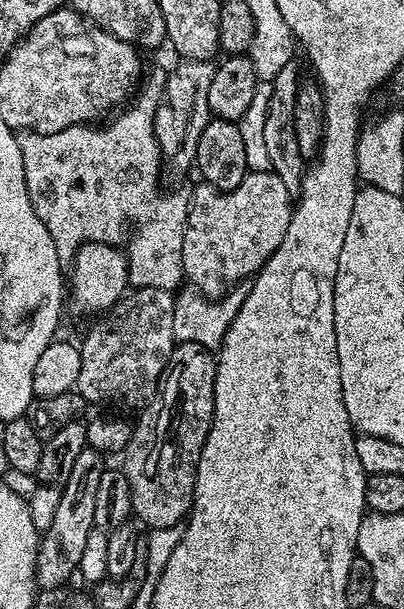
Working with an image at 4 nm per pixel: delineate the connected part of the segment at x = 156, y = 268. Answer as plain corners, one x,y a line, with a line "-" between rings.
155,79
146,83
147,80
142,84
134,102
120,110
114,116
115,123
108,127
80,125
44,135
36,131
24,131
19,135
19,144
21,157
25,161
25,185
29,189
29,201
37,217
45,221
49,237
53,237
53,245
57,245
60,263
70,264
82,243
119,245
131,231
131,240
125,246
129,260
130,286
156,287
175,293
185,283
181,265
181,241
187,220
189,195
186,190
159,191
161,156
155,136
155,108
161,99
161,83

